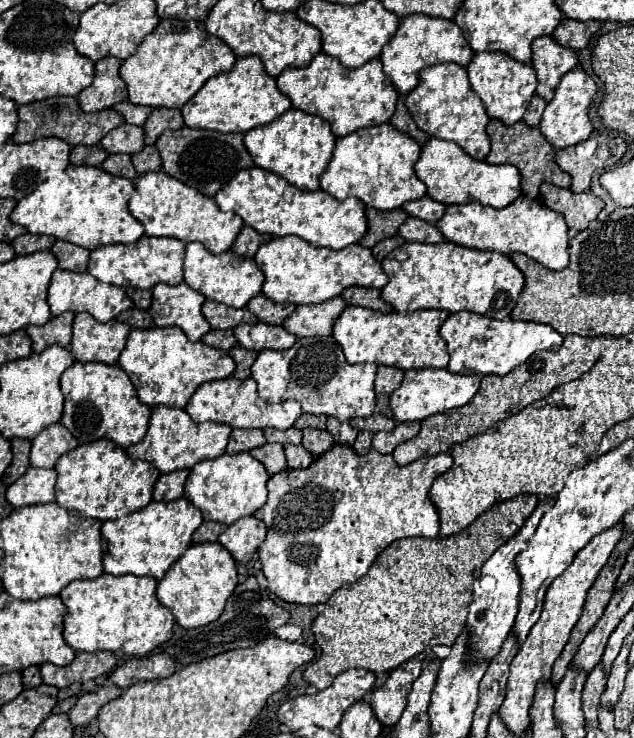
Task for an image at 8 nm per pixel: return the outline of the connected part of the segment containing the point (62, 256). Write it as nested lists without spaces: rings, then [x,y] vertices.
[[[56,240],[52,246],[52,252],[58,258],[58,268],[72,270],[72,272],[84,272],[86,270],[90,250],[80,248],[76,244],[70,244],[70,242],[64,242],[64,240]]]

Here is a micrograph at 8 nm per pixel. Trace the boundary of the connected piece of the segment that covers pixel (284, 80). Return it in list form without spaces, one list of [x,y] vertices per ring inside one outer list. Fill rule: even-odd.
[[[320,52],[304,68],[286,68],[276,78],[276,84],[280,92],[290,98],[294,108],[306,114],[316,114],[330,122],[332,134],[338,138],[358,128],[390,122],[400,98],[392,80],[384,74],[382,62],[378,58],[366,62],[360,68],[346,68],[338,62],[338,58]]]

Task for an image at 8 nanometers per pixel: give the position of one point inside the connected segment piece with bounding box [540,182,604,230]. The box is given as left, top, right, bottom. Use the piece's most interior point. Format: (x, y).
(579, 210)

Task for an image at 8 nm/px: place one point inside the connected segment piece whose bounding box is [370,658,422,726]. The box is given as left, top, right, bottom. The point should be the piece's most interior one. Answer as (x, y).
(388, 701)

